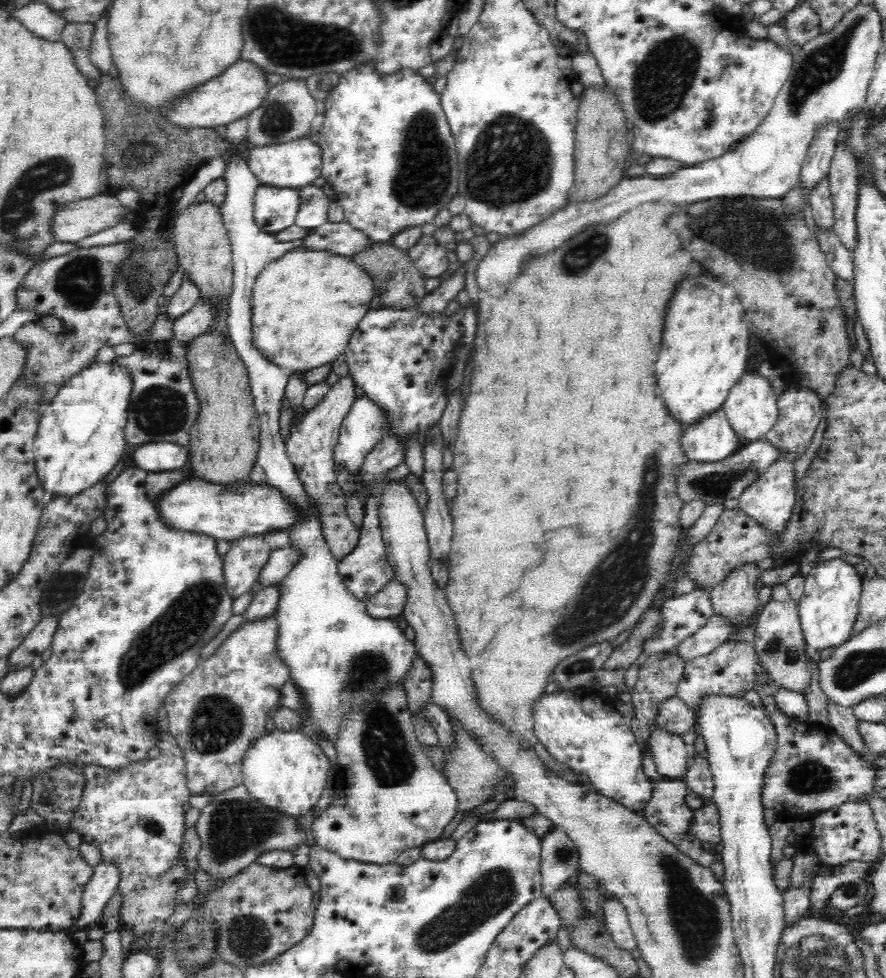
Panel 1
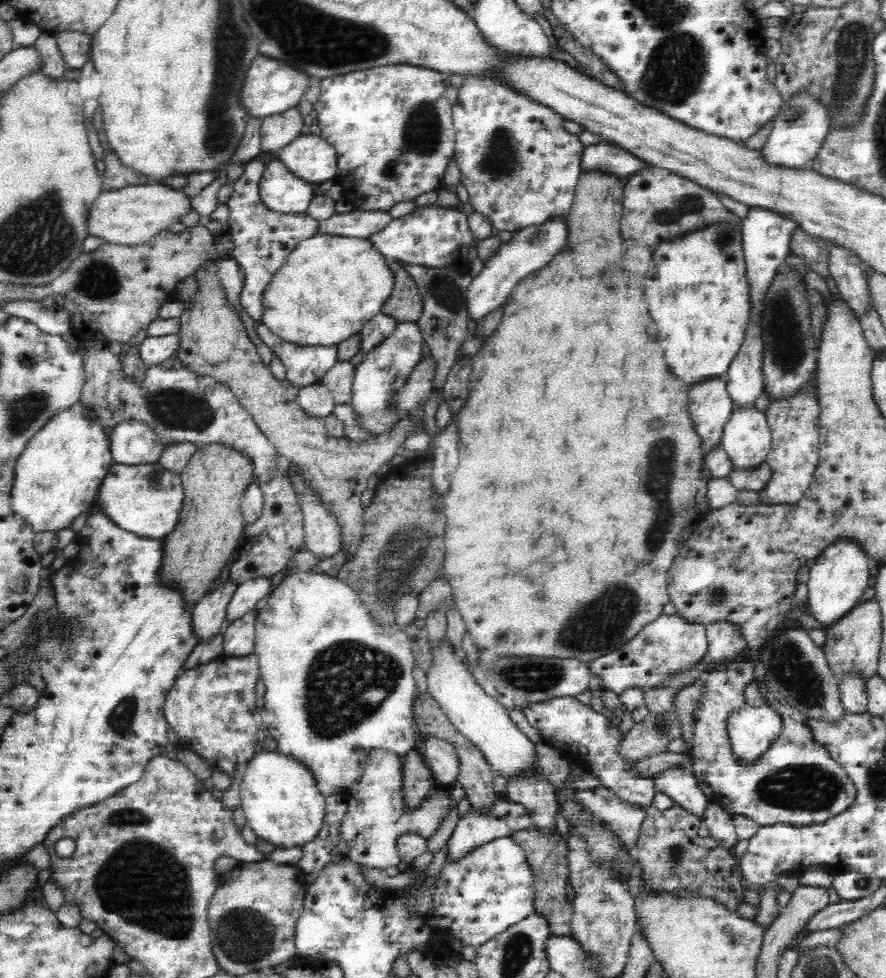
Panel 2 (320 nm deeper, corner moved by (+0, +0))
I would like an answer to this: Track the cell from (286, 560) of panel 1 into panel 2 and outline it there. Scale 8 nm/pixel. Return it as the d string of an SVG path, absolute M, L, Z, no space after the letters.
M256 578L248 580L242 586L237 586L232 598L228 600L227 612L224 619L229 624L232 621L241 619L244 615L254 611L254 607L264 596L270 592L271 580Z

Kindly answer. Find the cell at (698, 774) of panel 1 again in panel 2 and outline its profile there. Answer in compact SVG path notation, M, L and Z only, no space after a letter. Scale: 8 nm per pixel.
M710 803L703 821L710 829L710 838L714 839L721 849L734 852L736 845L739 843L736 826L732 816L723 812L722 806L722 804Z

